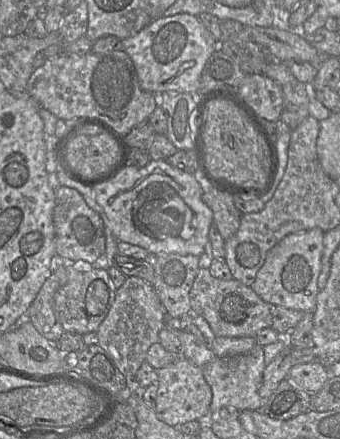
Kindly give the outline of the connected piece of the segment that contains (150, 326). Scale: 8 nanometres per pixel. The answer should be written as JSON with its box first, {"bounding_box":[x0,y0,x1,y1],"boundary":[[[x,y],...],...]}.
{"bounding_box":[97,277,166,377],"boundary":[[[127,277],[124,283],[120,288],[118,288],[115,292],[115,300],[107,314],[107,316],[104,318],[104,320],[101,322],[98,330],[97,330],[97,339],[98,339],[98,345],[100,345],[101,348],[104,349],[104,351],[112,358],[113,362],[115,363],[116,367],[119,369],[119,371],[125,376],[125,377],[135,377],[138,369],[142,365],[144,361],[146,361],[146,355],[147,351],[150,348],[150,346],[154,343],[159,342],[159,332],[160,330],[166,326],[166,312],[164,309],[164,306],[159,300],[158,295],[156,294],[154,288],[152,285],[147,283],[145,280],[139,278],[139,277]]]}

